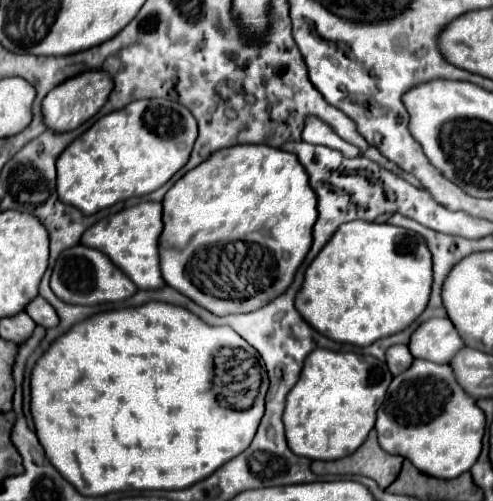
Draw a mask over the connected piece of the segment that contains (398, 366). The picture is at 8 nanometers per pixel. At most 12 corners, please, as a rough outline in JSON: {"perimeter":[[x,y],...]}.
{"perimeter":[[407,345],[387,349],[387,365],[393,375],[407,371],[413,355]]}

